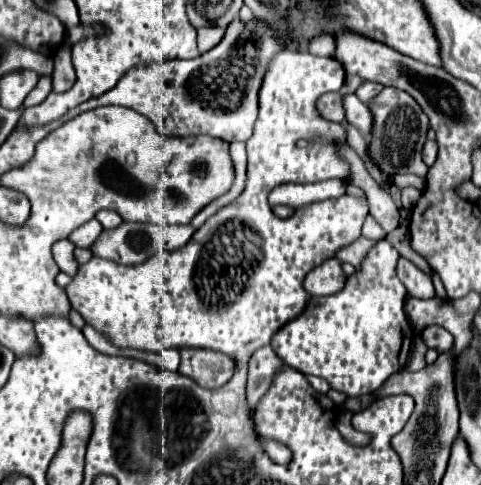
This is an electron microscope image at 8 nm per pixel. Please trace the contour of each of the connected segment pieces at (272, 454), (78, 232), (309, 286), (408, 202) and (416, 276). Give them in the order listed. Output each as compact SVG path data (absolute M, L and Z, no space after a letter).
M266 440L264 442L264 450L274 462L279 464L287 464L292 459L291 450L277 441Z
M92 218L92 220L88 220L84 226L76 228L76 230L68 236L68 240L74 242L78 248L90 248L90 246L94 244L94 240L100 236L100 232L102 232L102 224L100 224L96 218Z
M336 258L328 259L306 276L306 290L314 296L330 296L344 288L346 278L342 262Z
M404 188L402 190L402 206L404 208L412 208L416 202L418 202L418 198L420 198L420 190L416 190L416 188Z
M400 258L398 262L398 278L406 286L408 294L414 298L434 298L432 278L418 270L410 260Z

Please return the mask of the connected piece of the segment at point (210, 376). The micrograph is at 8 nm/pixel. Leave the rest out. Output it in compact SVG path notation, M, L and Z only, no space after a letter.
M180 350L182 362L178 372L198 382L202 388L220 388L232 376L236 362L214 350Z

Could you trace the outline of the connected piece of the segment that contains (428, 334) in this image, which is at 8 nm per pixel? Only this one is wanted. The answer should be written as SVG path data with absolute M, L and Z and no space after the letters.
M428 326L428 328L424 328L422 330L422 340L424 340L424 344L428 348L438 350L440 354L452 350L452 346L454 346L452 334L448 330L444 330L442 326Z

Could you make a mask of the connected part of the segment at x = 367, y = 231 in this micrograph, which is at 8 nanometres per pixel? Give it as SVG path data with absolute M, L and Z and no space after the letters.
M372 216L366 218L366 224L364 224L364 228L362 228L362 234L364 234L366 238L372 238L372 240L382 240L382 238L386 236L386 232L378 226L378 222L376 222Z

